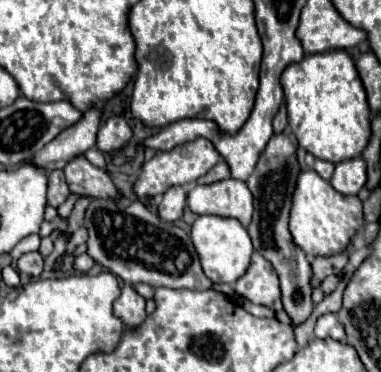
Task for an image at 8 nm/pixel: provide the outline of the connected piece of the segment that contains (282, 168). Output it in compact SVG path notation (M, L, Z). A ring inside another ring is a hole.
M279 132L279 134L271 136L267 148L263 150L263 154L255 166L255 172L247 178L247 186L253 194L253 204L255 204L253 222L249 224L247 230L251 236L253 248L257 252L261 252L273 264L273 268L281 280L283 308L295 324L309 318L309 314L313 310L311 284L309 284L311 266L309 266L305 252L301 252L301 248L297 248L293 244L293 238L287 230L289 210L291 210L293 192L297 188L299 174L301 174L301 164L297 160L297 144L293 144L285 132Z

